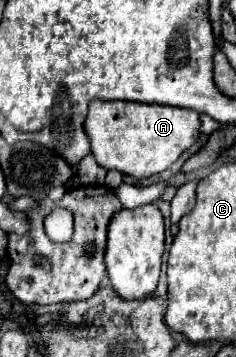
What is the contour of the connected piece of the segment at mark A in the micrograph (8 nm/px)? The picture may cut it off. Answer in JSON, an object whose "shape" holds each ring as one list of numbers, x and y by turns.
{"shape":[[92,100,84,130,92,140,92,154,96,162,108,170,120,170,134,178,150,178,168,170,180,156,200,138,200,114,188,108,166,106,166,104,142,104,142,102,102,102]]}

